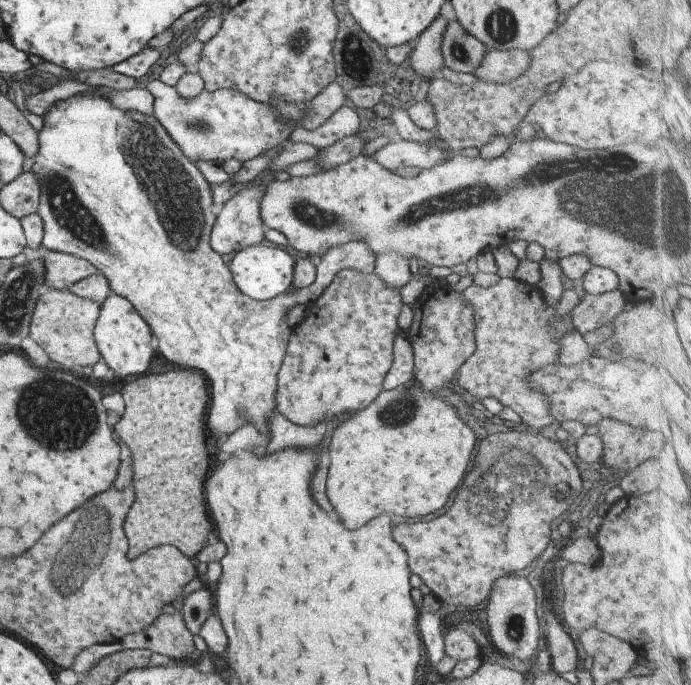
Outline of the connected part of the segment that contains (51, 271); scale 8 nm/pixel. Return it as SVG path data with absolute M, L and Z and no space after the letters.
M48 251L43 262L45 280L51 289L68 289L88 276L99 273L96 266L88 260L62 251Z

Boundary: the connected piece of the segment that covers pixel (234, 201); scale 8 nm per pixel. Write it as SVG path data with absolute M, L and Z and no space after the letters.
M270 174L257 177L252 185L248 185L238 194L224 204L220 214L215 219L209 244L222 258L230 258L244 248L260 245L265 238L266 229L259 216L259 205L265 188L276 179Z

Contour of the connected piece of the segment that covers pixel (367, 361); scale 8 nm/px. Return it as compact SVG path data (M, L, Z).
M341 269L335 275L332 283L317 297L315 301L308 303L305 310L304 320L296 327L292 328L289 336L289 344L287 345L286 355L283 359L280 371L278 372L278 381L275 395L275 406L277 410L283 414L290 422L300 425L309 426L318 420L337 419L346 414L352 414L355 411L369 407L369 405L381 394L383 390L382 384L386 374L390 371L394 361L394 342L398 332L398 317L402 309L403 302L401 300L398 289L388 287L381 278L372 273L365 273L355 269Z

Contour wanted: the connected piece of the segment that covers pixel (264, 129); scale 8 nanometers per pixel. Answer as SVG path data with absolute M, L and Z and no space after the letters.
M160 80L149 82L146 89L153 97L153 116L159 121L159 124L162 124L162 127L181 149L181 152L192 162L195 162L197 158L202 158L202 160L222 166L226 160L237 158L245 163L264 154L272 147L284 143L296 128L295 125L291 124L291 121L288 123L280 121L268 102L254 101L251 97L237 91L223 89L209 92L203 89L196 98L185 100L177 94L175 87L171 87L167 82Z

